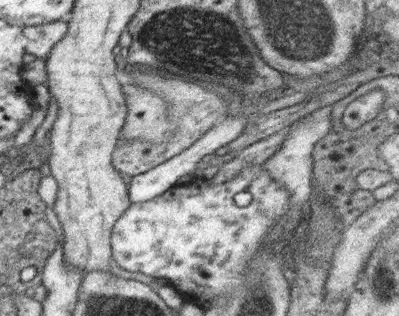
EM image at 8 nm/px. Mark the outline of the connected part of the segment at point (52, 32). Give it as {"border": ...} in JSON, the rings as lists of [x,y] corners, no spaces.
{"border":[[[65,19],[42,25],[27,25],[22,29],[28,40],[25,51],[30,55],[44,57],[66,35],[68,26]]]}

